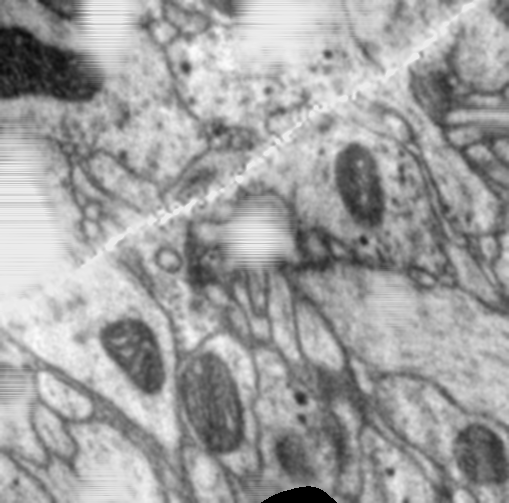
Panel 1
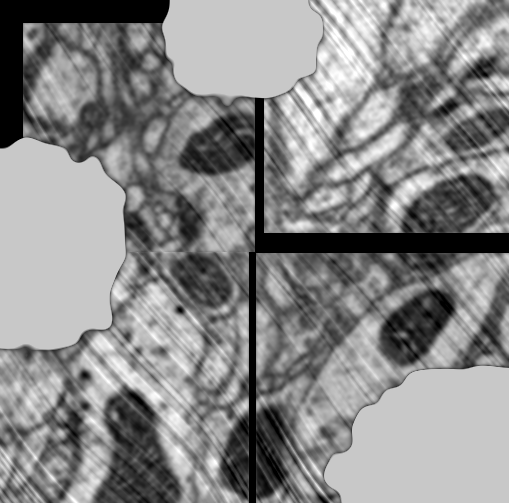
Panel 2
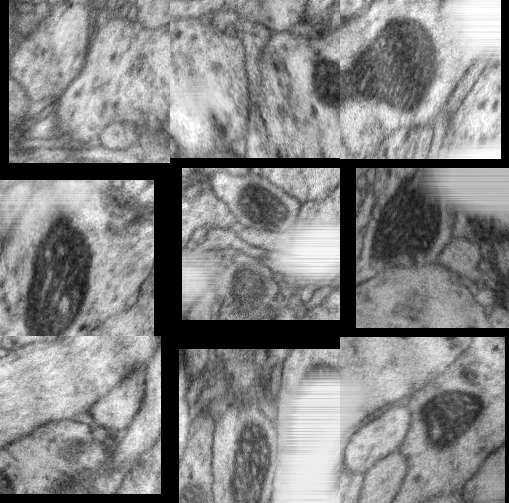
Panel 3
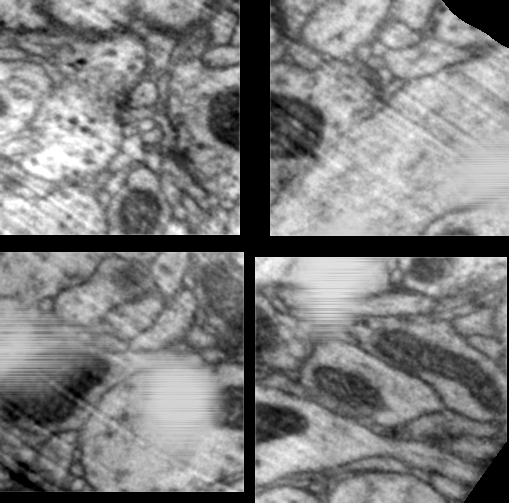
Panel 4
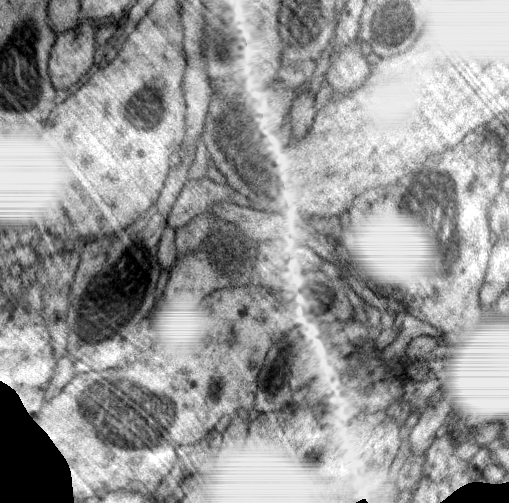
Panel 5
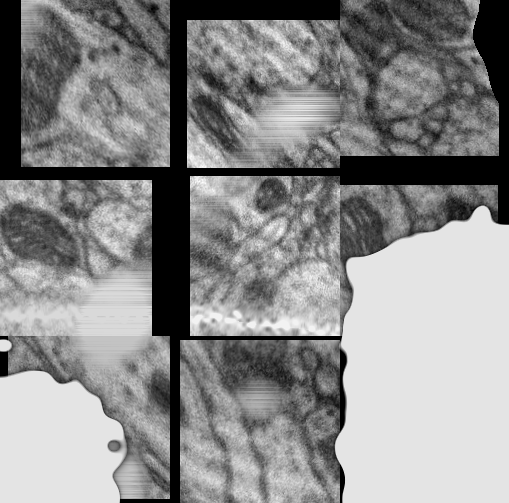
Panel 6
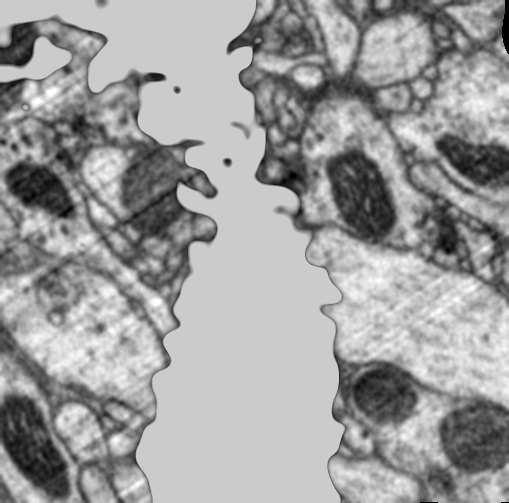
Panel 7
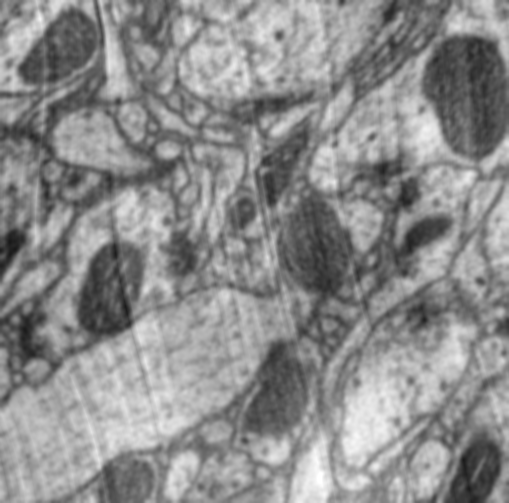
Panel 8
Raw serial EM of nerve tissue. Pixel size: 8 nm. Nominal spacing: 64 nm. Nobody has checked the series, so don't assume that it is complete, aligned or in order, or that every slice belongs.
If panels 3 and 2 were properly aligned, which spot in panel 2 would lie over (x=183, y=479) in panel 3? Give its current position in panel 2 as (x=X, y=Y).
(x=437, y=133)

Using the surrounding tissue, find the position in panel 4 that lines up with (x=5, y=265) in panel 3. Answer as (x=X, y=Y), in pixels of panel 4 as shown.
(x=284, y=67)

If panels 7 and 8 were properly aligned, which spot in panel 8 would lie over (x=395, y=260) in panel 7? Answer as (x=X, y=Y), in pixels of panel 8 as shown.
(x=89, y=357)

